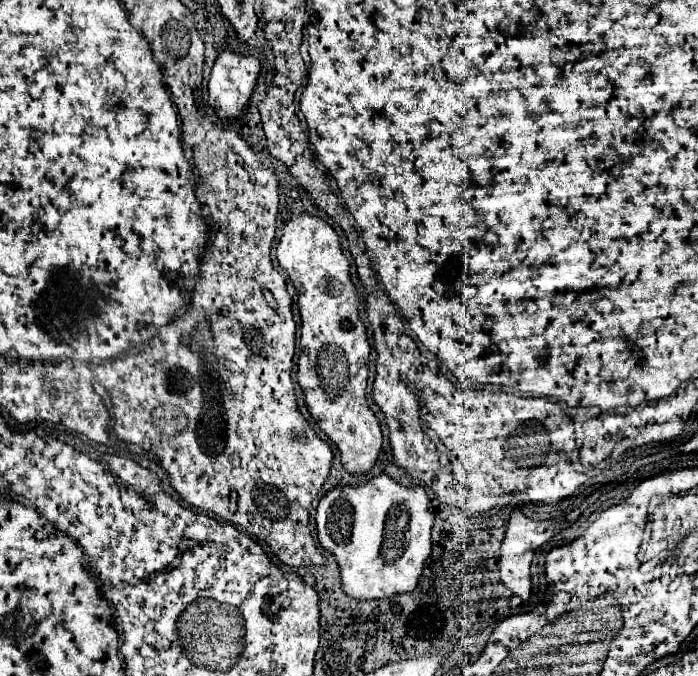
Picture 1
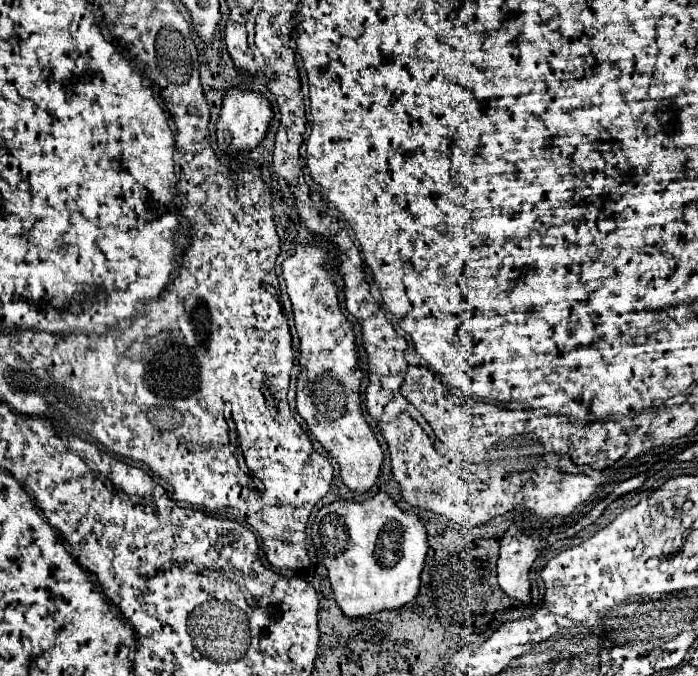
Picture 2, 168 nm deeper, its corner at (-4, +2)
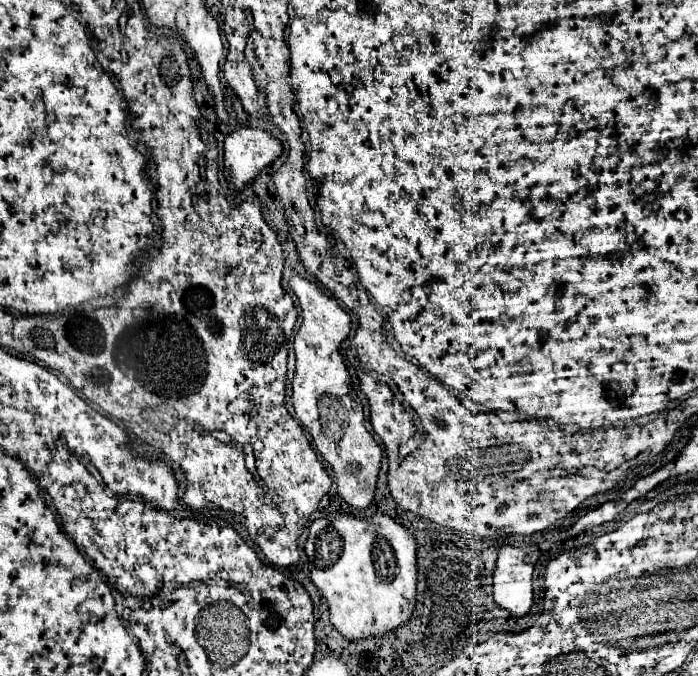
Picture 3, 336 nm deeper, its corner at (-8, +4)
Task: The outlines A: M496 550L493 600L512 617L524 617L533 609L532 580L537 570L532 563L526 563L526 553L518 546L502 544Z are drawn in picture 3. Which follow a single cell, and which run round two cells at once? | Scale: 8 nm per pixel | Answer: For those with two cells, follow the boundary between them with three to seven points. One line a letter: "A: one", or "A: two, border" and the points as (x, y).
A: one

